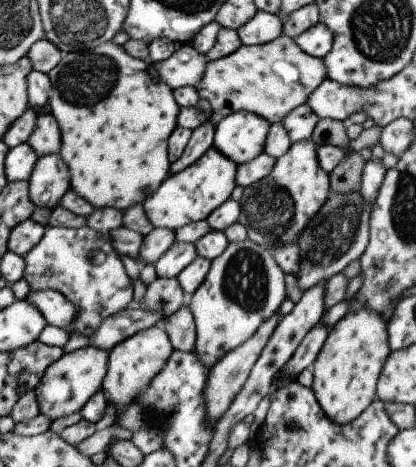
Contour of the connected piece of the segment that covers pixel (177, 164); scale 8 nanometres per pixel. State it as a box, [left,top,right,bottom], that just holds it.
[169,122,214,174]

